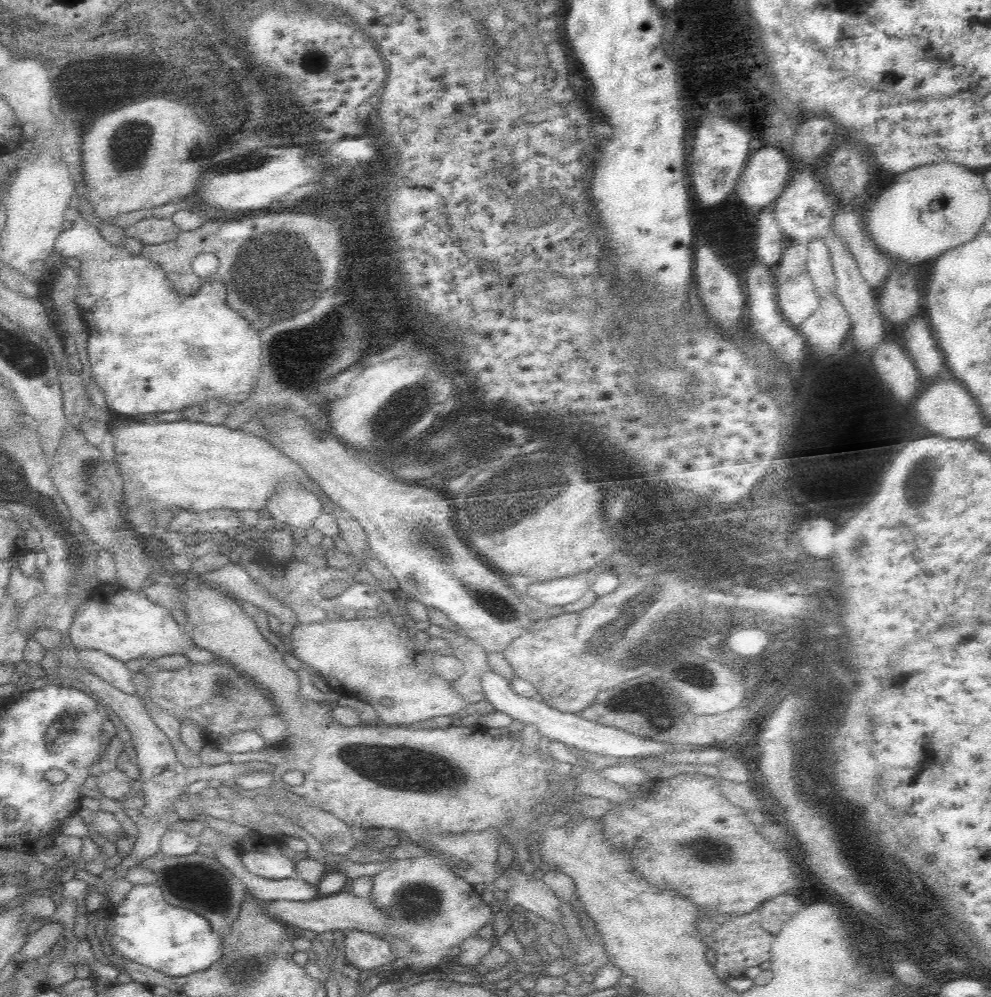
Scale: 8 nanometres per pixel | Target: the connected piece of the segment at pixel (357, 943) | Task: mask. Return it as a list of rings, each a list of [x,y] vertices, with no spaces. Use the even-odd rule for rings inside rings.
[[[348,932],[343,935],[346,963],[352,964],[364,975],[378,970],[383,964],[393,964],[394,953],[389,943],[372,933]]]

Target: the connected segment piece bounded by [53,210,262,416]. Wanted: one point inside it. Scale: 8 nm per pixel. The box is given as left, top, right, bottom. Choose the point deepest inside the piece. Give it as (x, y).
(152, 349)

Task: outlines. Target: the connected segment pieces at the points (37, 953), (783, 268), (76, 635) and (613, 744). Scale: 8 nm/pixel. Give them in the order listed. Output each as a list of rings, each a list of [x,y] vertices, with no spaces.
[[[52,920],[38,927],[30,934],[22,950],[17,955],[17,960],[32,961],[48,953],[52,946],[62,937],[64,926],[58,920]]]
[[[791,240],[784,249],[780,262],[774,268],[775,283],[784,284],[786,280],[800,276],[805,271],[808,247],[806,242]]]
[[[96,586],[94,591],[90,594],[88,600],[84,603],[80,603],[78,608],[76,609],[72,624],[69,628],[69,637],[71,639],[71,645],[76,649],[86,648],[86,649],[100,649],[104,651],[107,655],[114,657],[116,660],[120,660],[126,664],[126,662],[130,662],[130,664],[134,664],[136,659],[146,659],[149,660],[151,658],[160,658],[160,656],[168,656],[168,654],[180,654],[184,652],[186,649],[196,648],[194,641],[192,641],[192,637],[188,631],[186,625],[180,625],[174,619],[174,616],[171,613],[171,610],[168,608],[163,608],[160,604],[155,604],[152,600],[149,600],[143,592],[132,592],[131,590],[126,589],[122,586]]]
[[[486,672],[481,679],[482,690],[484,690],[484,698],[492,703],[496,710],[496,714],[503,715],[508,721],[519,720],[526,724],[533,724],[542,736],[550,738],[544,740],[544,744],[551,741],[558,741],[576,752],[576,748],[588,750],[588,752],[598,752],[598,754],[606,754],[606,756],[616,756],[616,758],[640,758],[640,756],[660,756],[664,752],[668,752],[670,748],[660,746],[658,742],[650,742],[650,740],[642,740],[630,732],[618,730],[616,727],[602,726],[598,722],[588,722],[585,718],[580,718],[578,714],[564,714],[560,710],[550,708],[544,702],[534,702],[533,698],[518,696],[510,684],[506,680],[502,680],[502,676],[496,676],[494,672]]]

